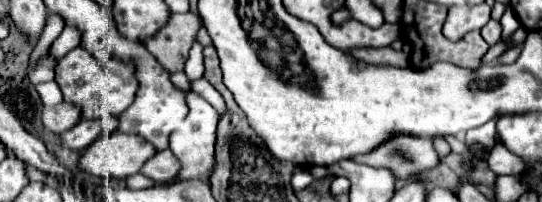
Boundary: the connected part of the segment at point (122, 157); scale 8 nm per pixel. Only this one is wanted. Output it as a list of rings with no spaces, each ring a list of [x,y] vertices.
[[[112,133],[88,145],[78,159],[78,167],[94,177],[126,179],[138,173],[154,153],[156,149],[138,135]]]

